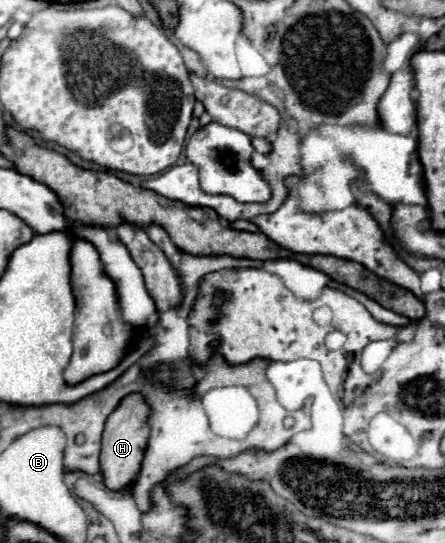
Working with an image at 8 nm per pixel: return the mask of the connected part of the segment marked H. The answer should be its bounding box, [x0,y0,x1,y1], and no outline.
[100,393,150,489]

